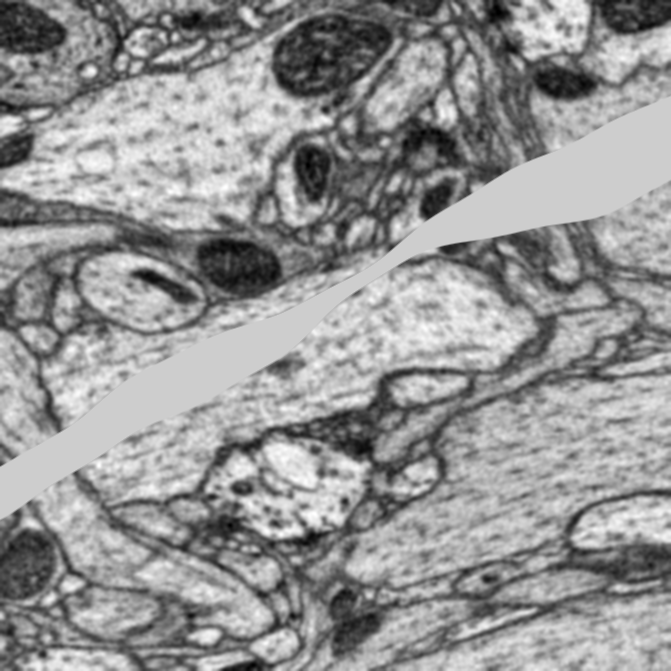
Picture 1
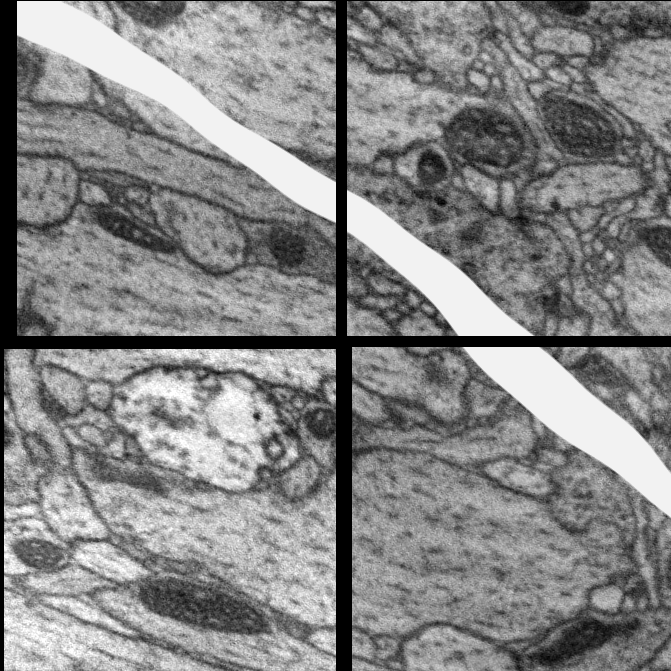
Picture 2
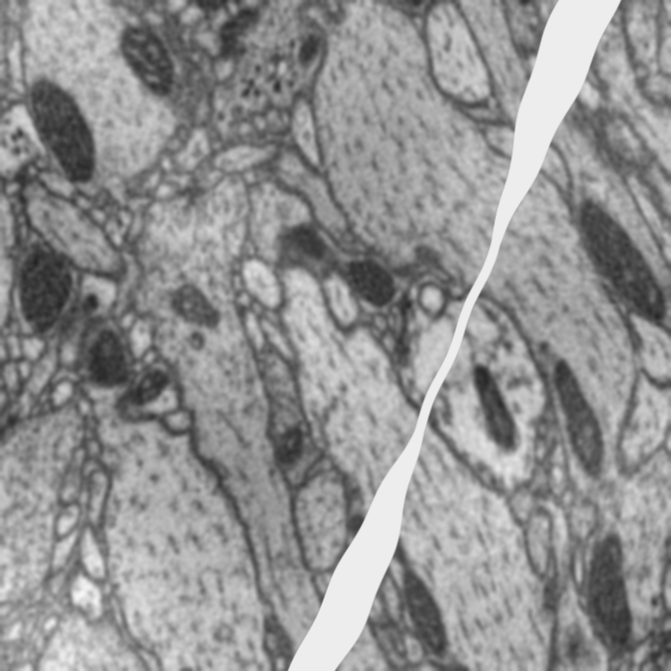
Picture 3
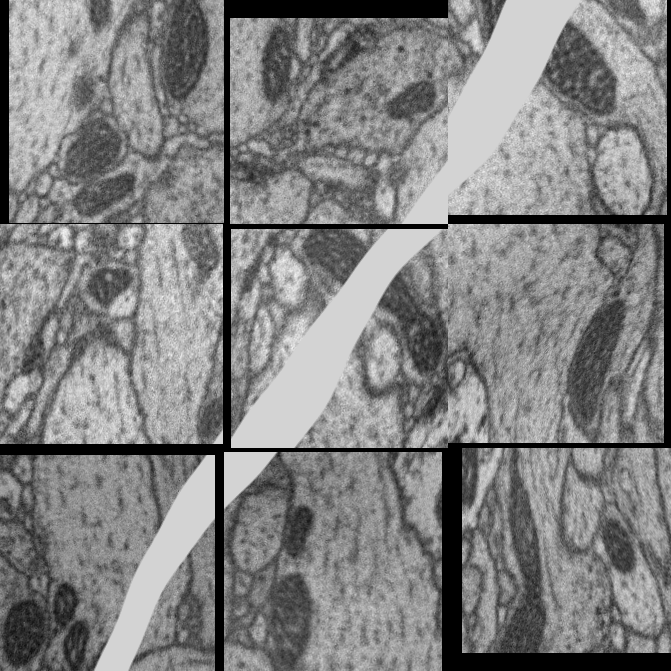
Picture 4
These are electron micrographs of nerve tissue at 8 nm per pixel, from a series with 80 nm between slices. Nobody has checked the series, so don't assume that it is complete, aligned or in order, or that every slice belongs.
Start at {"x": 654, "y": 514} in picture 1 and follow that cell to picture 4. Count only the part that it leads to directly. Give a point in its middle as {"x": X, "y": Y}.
{"x": 623, "y": 173}

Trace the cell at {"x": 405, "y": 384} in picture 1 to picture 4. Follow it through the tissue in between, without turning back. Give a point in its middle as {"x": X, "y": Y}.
{"x": 382, "y": 366}

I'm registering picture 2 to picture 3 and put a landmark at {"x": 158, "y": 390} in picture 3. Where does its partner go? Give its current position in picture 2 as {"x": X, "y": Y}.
{"x": 424, "y": 157}

